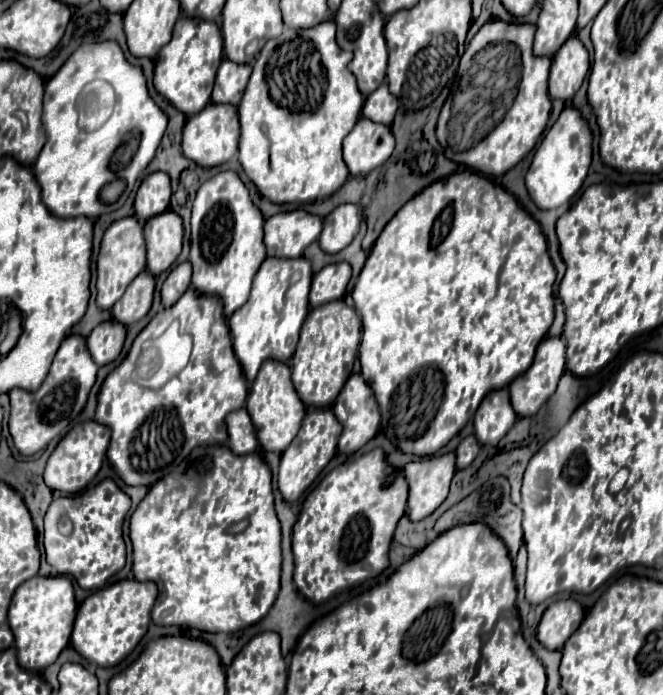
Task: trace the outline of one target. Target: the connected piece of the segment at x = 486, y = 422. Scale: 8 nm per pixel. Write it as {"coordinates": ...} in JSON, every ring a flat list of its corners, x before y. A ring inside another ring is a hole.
{"coordinates":[[508,388,492,390,480,402,474,414,474,434,482,444,498,444,498,440,512,428,516,420,510,404]]}

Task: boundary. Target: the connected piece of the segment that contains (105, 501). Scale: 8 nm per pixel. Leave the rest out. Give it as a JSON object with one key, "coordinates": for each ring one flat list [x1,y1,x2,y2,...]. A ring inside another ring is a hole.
{"coordinates":[[104,478,78,496,54,498,44,516,44,548,48,564,58,574,74,576,84,590,102,588,106,580,126,564,122,526,128,510,130,496,122,492,112,478],[64,520,70,520,72,524,68,534,64,532]]}

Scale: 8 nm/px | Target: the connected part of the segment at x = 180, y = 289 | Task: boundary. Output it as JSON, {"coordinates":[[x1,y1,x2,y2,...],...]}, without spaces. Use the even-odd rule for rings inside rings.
{"coordinates":[[188,260,170,270,168,278,162,284,162,306,172,306,184,294,184,290,190,286,190,276,192,266]]}

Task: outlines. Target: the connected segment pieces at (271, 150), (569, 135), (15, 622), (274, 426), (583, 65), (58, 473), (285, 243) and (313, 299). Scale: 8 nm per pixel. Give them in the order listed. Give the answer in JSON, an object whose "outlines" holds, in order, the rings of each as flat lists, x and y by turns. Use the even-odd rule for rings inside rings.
{"outlines":[[[326,20,308,30,292,32,286,28,280,38,268,40,254,62,250,82,238,106,238,158,246,176,270,202,314,202,334,194,350,176,342,158,342,140,360,118,364,102,356,78,348,70,350,58,352,54,342,50,336,42,336,24],[290,60,306,60,306,64,294,64,294,68,304,72,310,88,316,86,318,90,308,92,306,88,290,88,294,82,284,78,284,74,274,74,280,66,280,70,292,70]],[[564,106,558,120,546,130,526,172,526,188,534,204,542,210,566,204,582,186,592,160,592,130,576,106]],[[36,574,16,588,8,610,8,624,14,634,18,664,24,670,40,672,58,658,58,654,68,646,76,608,78,604,68,578]],[[266,360,262,364,262,368,250,388,246,408,248,408,248,414,254,422,254,426,256,426,258,440,260,440,262,448,280,454,292,442,294,434,298,434,300,422,306,412,306,406,302,404,302,400,298,398,294,386,292,386,288,364,284,364,280,360]],[[570,36,560,50,552,56,552,68,548,78,548,92,552,98,564,102,572,100,590,68,590,56,578,36]],[[88,420,88,422,72,426,68,434,58,442,54,452,50,454,46,462,46,470,44,470,44,482,52,490,62,490,66,494,76,494,84,490,102,466,108,442,110,442,110,428,104,424]],[[306,210,278,212,264,222,264,244,268,256,278,258,300,258,304,248,310,246,322,232,322,218,316,214,308,214]],[[346,262,328,264,320,272,316,272,312,278,312,288,310,288,310,306,314,308,326,302,344,298,350,274,352,270]]]}

